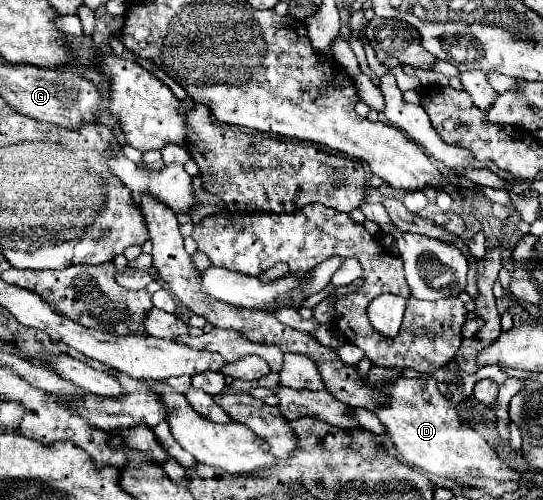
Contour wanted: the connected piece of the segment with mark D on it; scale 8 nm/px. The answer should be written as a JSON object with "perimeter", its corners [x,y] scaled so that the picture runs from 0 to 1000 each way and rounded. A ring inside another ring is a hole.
{"perimeter":[[[733,756],[726,768],[696,776],[718,788],[722,812],[692,828],[722,868],[737,920],[751,932],[770,932],[818,960],[840,960],[858,948],[910,960],[958,960],[958,948],[917,912],[910,876],[902,876],[910,856],[888,860],[880,848],[858,848],[843,828],[843,812],[807,784],[799,756]]]}

